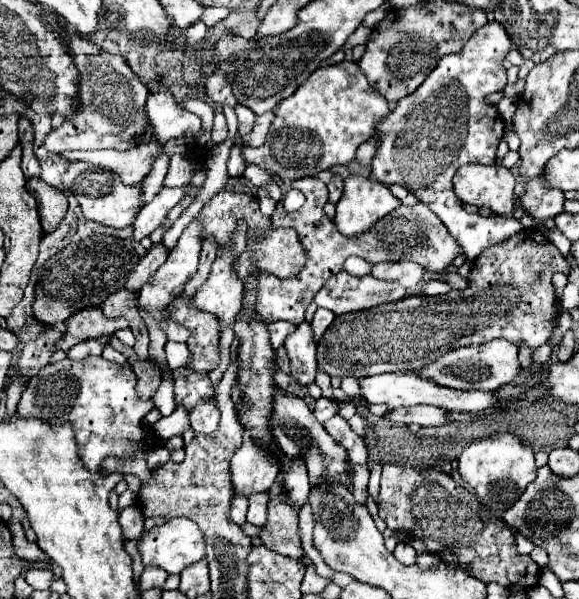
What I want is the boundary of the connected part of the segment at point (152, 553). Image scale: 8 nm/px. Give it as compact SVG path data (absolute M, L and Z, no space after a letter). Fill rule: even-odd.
M177 517L161 527L145 531L143 537L137 541L137 549L145 567L161 567L167 573L181 573L187 565L205 557L205 539L191 519Z

